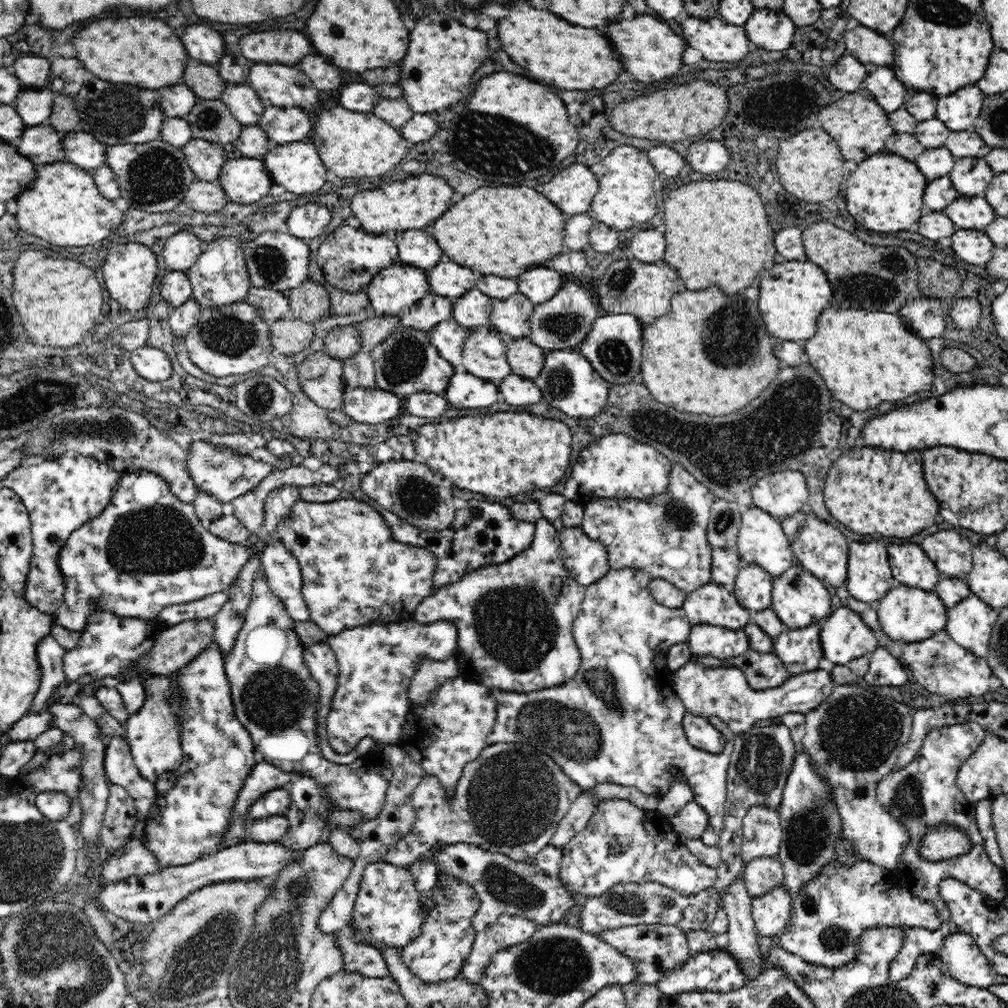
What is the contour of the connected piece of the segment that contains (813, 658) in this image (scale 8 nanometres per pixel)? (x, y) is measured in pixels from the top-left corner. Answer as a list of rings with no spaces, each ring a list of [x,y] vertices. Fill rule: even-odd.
[[[820,624],[785,630],[773,640],[771,652],[784,663],[790,676],[818,669],[823,657]]]

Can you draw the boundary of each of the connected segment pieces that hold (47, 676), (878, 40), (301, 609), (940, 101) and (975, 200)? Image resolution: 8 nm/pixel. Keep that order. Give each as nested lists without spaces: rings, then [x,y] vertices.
[[[52,634],[39,641],[38,654],[40,665],[39,692],[28,710],[28,716],[45,711],[45,702],[54,690],[66,680],[63,669],[63,656],[67,650],[58,644]]]
[[[862,24],[844,34],[846,52],[870,68],[875,66],[892,66],[894,48],[888,38]]]
[[[280,540],[271,542],[260,554],[263,576],[271,591],[284,603],[288,614],[295,621],[310,620],[310,611],[301,593],[302,571],[299,561]]]
[[[966,86],[956,90],[949,95],[937,96],[936,118],[948,127],[950,132],[962,132],[972,130],[974,121],[978,118],[982,110],[985,94],[976,86]]]
[[[984,196],[958,197],[941,211],[952,219],[954,226],[964,230],[984,231],[997,217]]]

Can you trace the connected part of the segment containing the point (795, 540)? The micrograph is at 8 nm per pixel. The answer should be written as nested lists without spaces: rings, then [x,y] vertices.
[[[807,509],[800,510],[780,521],[799,567],[831,586],[838,587],[846,584],[849,543],[840,529],[826,521],[821,521]]]

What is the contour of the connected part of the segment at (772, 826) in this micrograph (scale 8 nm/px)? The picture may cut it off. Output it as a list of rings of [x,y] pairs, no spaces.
[[[751,806],[742,820],[741,857],[746,863],[755,858],[777,858],[783,827],[777,809],[768,806]]]

